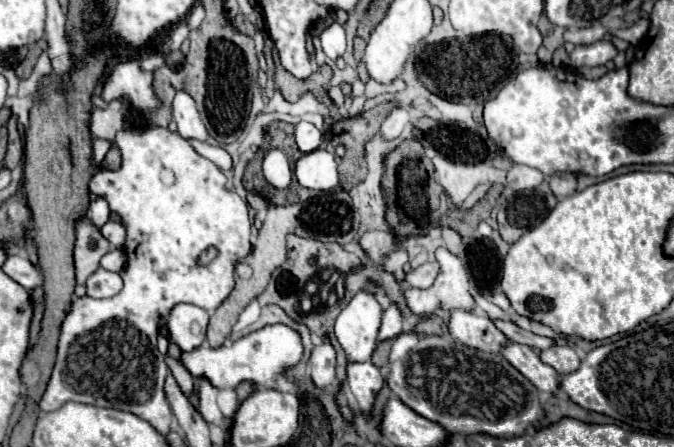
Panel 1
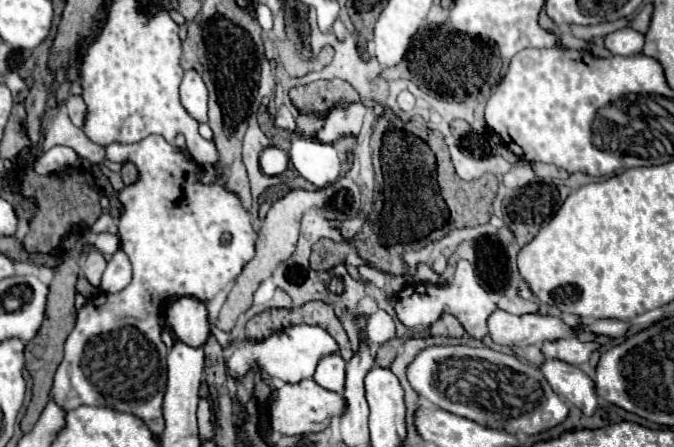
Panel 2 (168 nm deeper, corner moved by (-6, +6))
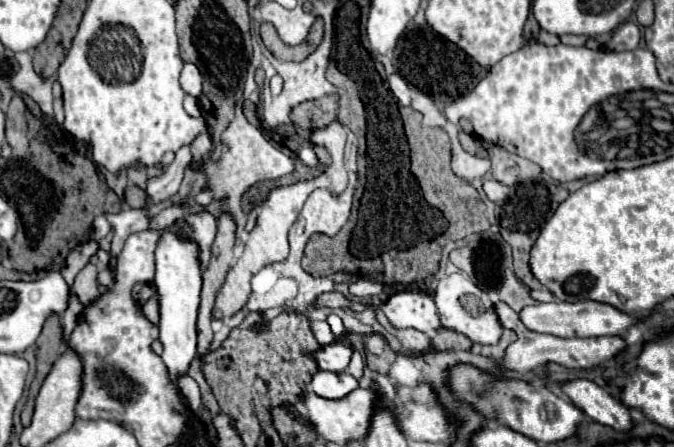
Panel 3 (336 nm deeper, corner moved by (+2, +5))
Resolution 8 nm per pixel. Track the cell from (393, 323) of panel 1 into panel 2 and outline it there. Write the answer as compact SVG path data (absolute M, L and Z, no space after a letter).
M378 310L368 318L368 338L372 342L388 342L394 336L396 336L396 324L386 310Z

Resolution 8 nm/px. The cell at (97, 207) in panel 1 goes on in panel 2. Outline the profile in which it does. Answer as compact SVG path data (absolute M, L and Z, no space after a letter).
M100 232L100 234L92 236L92 242L96 244L98 250L116 250L116 248L120 248L120 238L116 234L108 234L108 232Z

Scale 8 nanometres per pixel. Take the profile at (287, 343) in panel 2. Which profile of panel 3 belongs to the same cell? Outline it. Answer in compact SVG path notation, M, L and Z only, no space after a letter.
M334 343L318 349L314 353L314 359L318 361L318 367L322 371L332 371L332 373L344 373L350 359L352 359L352 343Z

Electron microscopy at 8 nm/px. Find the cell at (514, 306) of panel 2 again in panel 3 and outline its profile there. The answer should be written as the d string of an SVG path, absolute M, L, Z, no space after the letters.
M496 303L496 311L502 317L502 325L510 327L510 329L520 329L518 339L506 347L504 357L498 361L498 369L502 371L532 371L544 363L560 363L564 367L570 369L594 369L604 361L614 359L620 351L626 349L626 341L618 335L604 335L604 337L588 337L588 339L562 339L562 337L554 337L554 335L546 335L546 333L532 333L530 329L526 329L518 317L518 313L506 305L506 303Z

